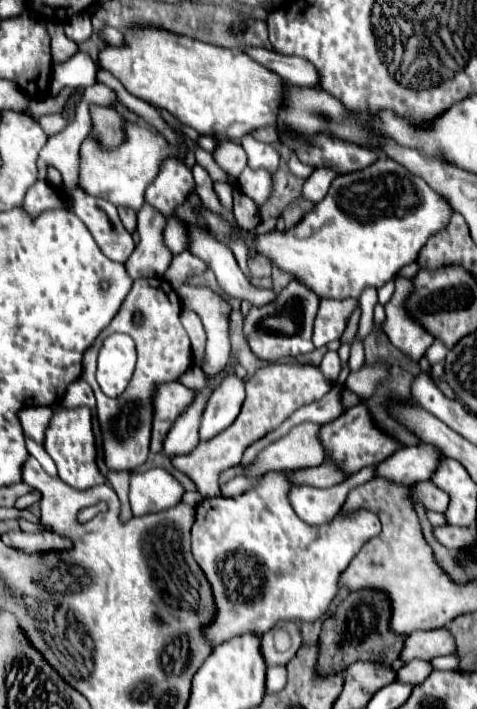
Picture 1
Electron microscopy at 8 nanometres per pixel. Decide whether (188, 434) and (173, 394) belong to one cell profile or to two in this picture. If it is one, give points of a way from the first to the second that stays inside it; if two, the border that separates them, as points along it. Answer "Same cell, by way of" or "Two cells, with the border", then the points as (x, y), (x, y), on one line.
Two cells, with the border (163, 446), (165, 438), (178, 420), (178, 417), (182, 416), (182, 413), (187, 412), (194, 404), (194, 401), (197, 400), (199, 390)

